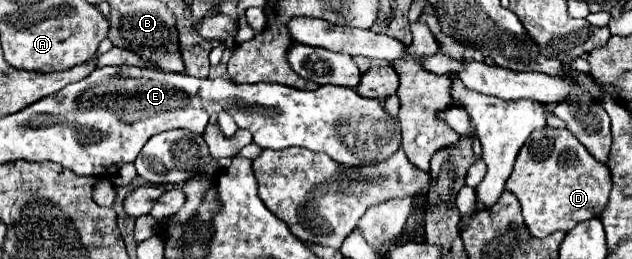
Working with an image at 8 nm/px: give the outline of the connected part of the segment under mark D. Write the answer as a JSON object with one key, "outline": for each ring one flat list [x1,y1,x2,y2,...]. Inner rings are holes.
{"outline":[[542,127,532,131,520,149,506,191,516,195,528,231,540,239,554,231,570,231,578,221,600,217,608,205,610,185,608,167,598,165,568,129]]}

